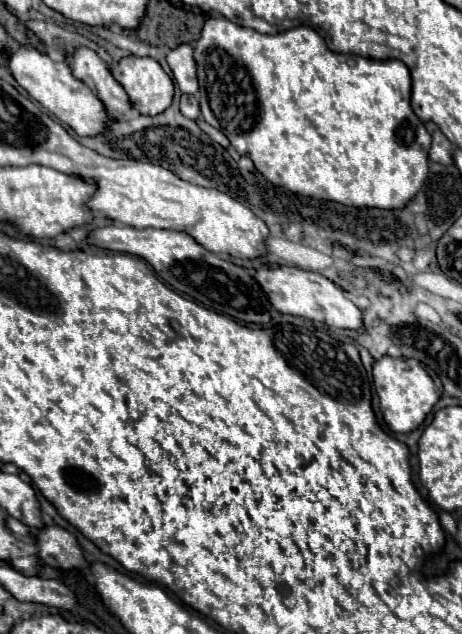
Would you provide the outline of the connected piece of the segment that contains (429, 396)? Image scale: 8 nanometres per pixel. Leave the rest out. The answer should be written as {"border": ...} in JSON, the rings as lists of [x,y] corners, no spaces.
{"border":[[[383,356],[373,364],[373,384],[379,396],[379,408],[383,414],[385,424],[391,432],[413,432],[419,428],[435,402],[441,398],[441,382],[435,374],[431,374],[421,362],[417,360],[397,360],[391,356]]]}

